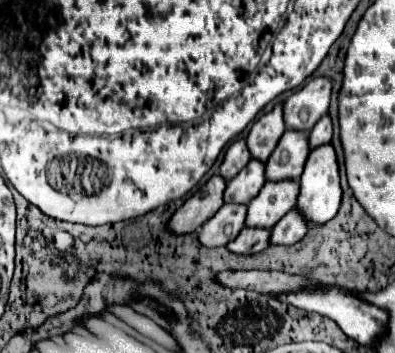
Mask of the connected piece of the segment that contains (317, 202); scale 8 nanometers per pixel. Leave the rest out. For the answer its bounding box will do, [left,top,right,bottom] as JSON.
[297,144,341,224]

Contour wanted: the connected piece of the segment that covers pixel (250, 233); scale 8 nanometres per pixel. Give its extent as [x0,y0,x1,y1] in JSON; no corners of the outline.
[227,226,271,254]

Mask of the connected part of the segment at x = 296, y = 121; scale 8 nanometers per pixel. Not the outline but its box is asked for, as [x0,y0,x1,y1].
[285,76,333,132]

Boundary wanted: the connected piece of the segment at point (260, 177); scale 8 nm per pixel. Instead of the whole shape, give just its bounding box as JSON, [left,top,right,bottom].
[225,158,265,204]

